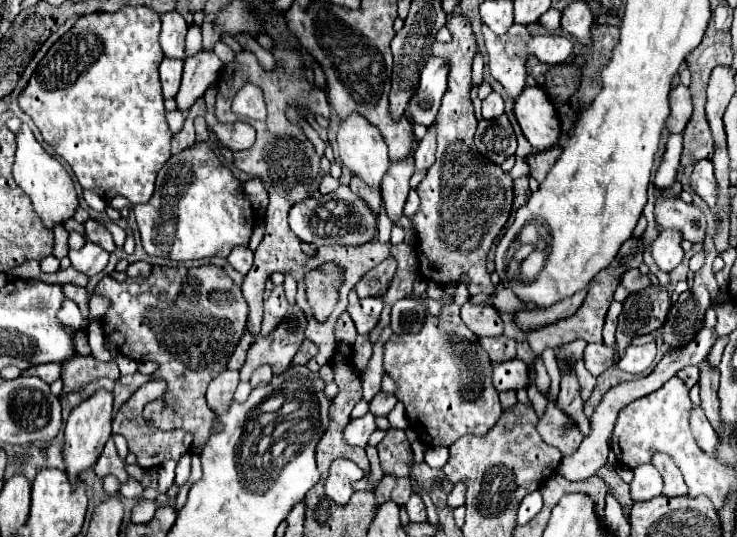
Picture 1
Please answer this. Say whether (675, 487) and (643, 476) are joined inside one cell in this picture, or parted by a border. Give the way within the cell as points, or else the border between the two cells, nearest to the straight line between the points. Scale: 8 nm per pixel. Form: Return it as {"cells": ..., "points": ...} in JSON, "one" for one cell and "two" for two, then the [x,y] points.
{"cells":"two","points":[[651,464],[654,465],[654,467],[660,472],[660,475],[662,476],[662,494]]}

